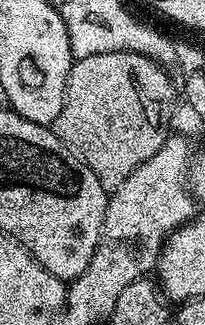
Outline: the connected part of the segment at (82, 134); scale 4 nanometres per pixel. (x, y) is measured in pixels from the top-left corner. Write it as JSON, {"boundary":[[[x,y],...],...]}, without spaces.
{"boundary":[[[123,49],[98,55],[77,57],[72,62],[72,70],[66,83],[66,95],[58,119],[50,126],[60,142],[72,150],[80,160],[98,175],[98,183],[106,190],[118,188],[133,171],[142,167],[158,147],[170,135],[172,108],[178,105],[178,89],[168,78],[169,70],[151,61],[146,55],[138,55]]]}

